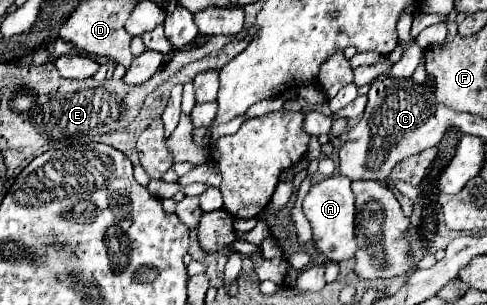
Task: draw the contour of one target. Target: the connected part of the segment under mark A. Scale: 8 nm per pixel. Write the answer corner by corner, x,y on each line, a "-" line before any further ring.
331,175
319,179
311,185
305,201
303,213
313,227
313,241
317,251
331,263
339,263
345,259
353,259
357,253
357,239
355,239
355,197
351,191
351,181
341,175

